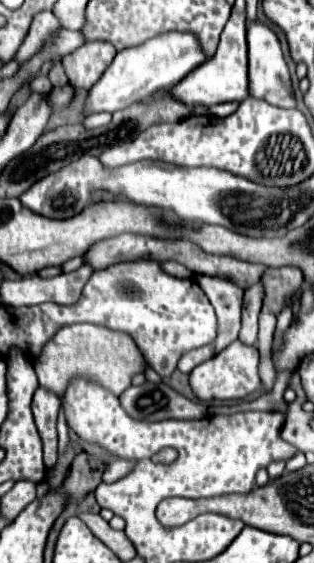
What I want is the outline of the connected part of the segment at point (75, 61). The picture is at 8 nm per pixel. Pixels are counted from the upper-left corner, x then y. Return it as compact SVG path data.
M94 41L94 43L84 43L82 47L66 55L62 61L70 85L90 90L96 79L100 79L100 75L112 62L112 53L116 53L114 45L106 41Z

